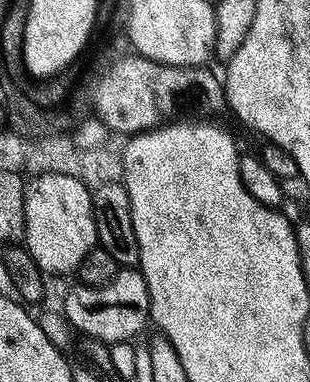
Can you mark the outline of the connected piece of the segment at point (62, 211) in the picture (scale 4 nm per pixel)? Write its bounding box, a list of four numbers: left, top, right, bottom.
[22,172,97,276]

